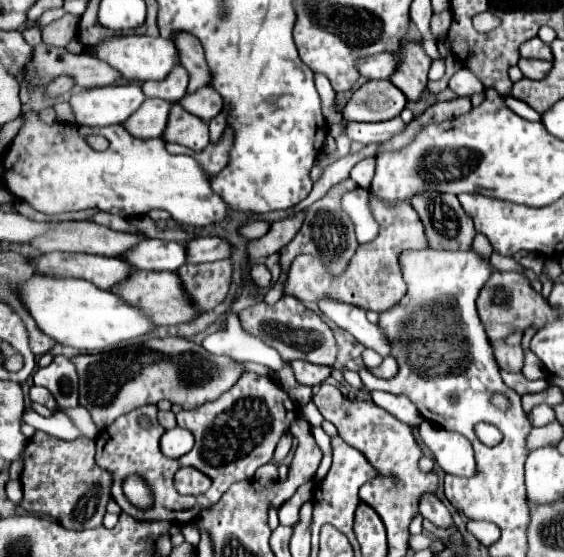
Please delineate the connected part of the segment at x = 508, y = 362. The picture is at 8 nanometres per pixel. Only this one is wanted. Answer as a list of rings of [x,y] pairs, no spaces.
[[[496,341],[492,343],[494,353],[496,353],[496,361],[502,369],[508,369],[512,373],[520,373],[524,367],[524,351],[520,345],[516,347],[508,347],[504,341]]]

